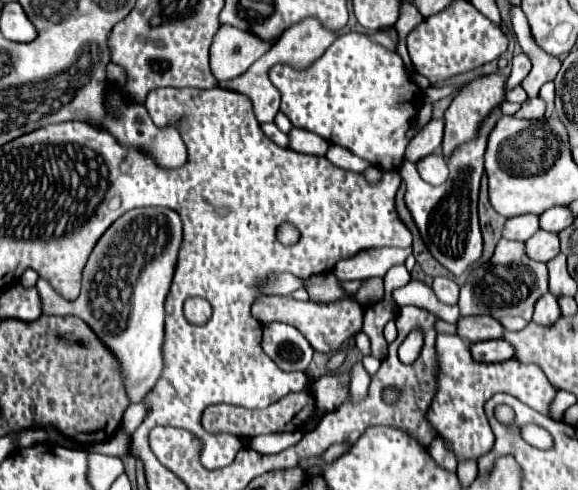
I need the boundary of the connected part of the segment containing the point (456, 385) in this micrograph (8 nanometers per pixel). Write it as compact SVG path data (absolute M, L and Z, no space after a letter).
M437 334L435 340L437 352L437 392L427 412L427 420L435 426L437 434L445 438L447 446L457 454L457 460L479 458L481 454L489 452L493 446L493 432L485 416L485 402L499 394L511 394L523 404L539 410L541 414L549 414L551 400L555 398L557 390L547 382L547 376L537 364L519 364L515 358L501 362L501 364L479 364L471 360L469 342L461 340L457 334Z

